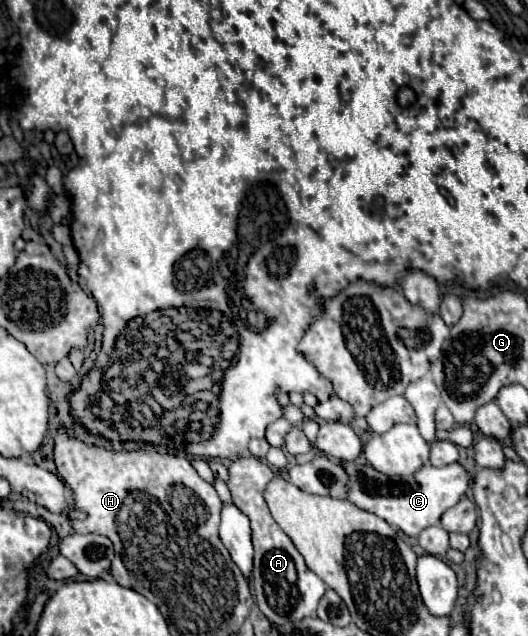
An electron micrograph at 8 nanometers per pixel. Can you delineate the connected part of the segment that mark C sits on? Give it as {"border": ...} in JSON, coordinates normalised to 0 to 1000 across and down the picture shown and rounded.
{"border":[[[688,722],[653,725],[646,731],[661,744],[661,766],[665,766],[661,785],[676,797],[718,810],[737,825],[752,829],[756,835],[763,835],[767,841],[778,841],[778,844],[790,844],[794,835],[813,825],[828,825],[835,810],[850,797],[866,794],[866,788],[873,788],[873,781],[881,781],[888,763],[892,763],[892,750],[873,728],[858,728],[858,731],[843,731],[843,734],[805,731],[775,753],[767,753],[767,750],[741,753],[741,750],[710,741]]]}

